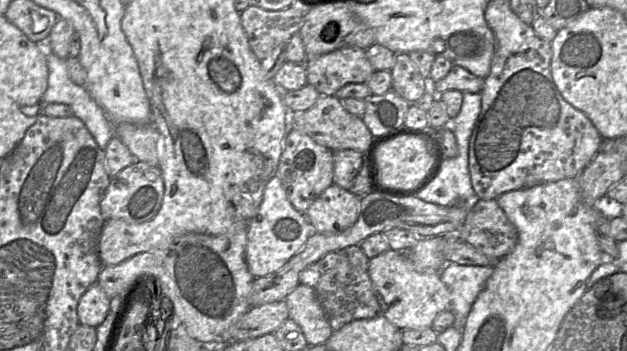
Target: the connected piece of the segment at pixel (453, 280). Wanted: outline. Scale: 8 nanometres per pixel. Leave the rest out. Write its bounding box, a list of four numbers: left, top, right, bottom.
[440,264,494,328]

